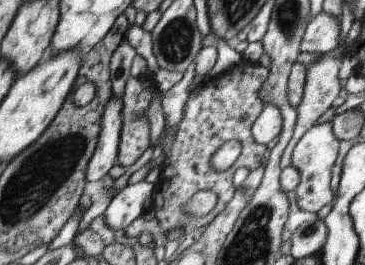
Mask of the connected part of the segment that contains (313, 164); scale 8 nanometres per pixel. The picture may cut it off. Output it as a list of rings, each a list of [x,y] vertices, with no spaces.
[[[330,122],[310,127],[294,145],[289,166],[294,167],[299,176],[299,183],[293,191],[293,195],[295,203],[301,211],[316,214],[332,199],[329,187],[330,170],[336,161],[338,147],[339,141],[332,134]]]

